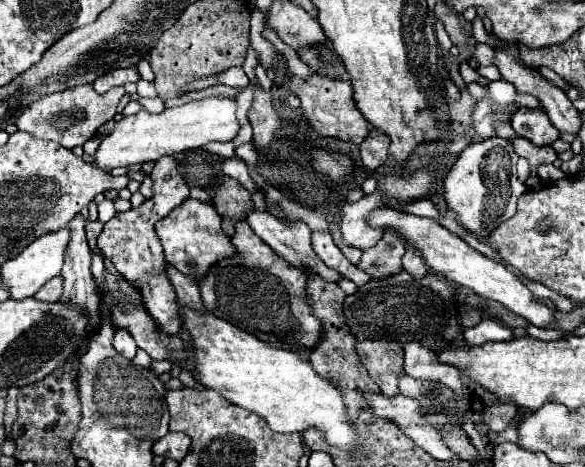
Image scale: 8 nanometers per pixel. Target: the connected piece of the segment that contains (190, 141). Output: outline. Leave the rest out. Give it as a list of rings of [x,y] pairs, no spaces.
[[[207,97],[201,101],[191,101],[181,107],[165,109],[159,115],[141,111],[131,117],[123,117],[115,123],[113,131],[101,141],[97,153],[93,155],[93,167],[101,171],[111,171],[113,167],[129,167],[133,163],[157,161],[163,155],[175,155],[185,149],[197,149],[209,141],[231,141],[241,123],[237,119],[237,101],[231,97]]]

